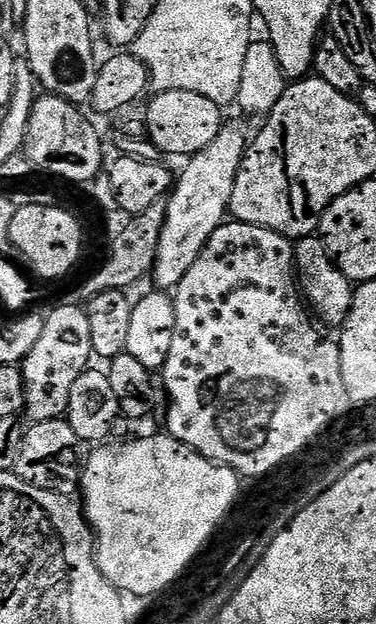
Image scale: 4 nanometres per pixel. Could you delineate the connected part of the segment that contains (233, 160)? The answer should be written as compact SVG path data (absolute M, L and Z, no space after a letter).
M228 122L217 133L213 145L201 149L201 153L186 160L183 176L178 176L173 190L166 200L167 216L161 229L161 241L157 245L157 257L153 270L156 288L174 289L189 273L193 261L205 249L209 237L228 218L233 197L233 181L241 169L243 154L249 146L249 134L239 123Z

